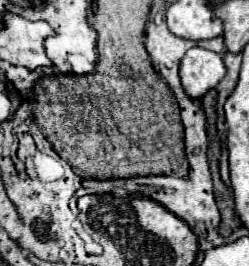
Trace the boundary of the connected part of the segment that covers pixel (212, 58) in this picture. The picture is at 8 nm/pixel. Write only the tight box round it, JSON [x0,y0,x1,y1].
[181,47,225,99]

